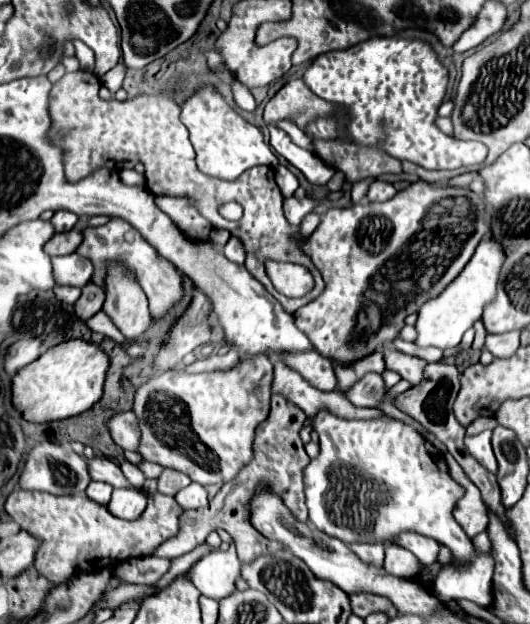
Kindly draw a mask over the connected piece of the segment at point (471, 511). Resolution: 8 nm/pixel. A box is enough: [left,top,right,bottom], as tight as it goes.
[444,453,489,538]

